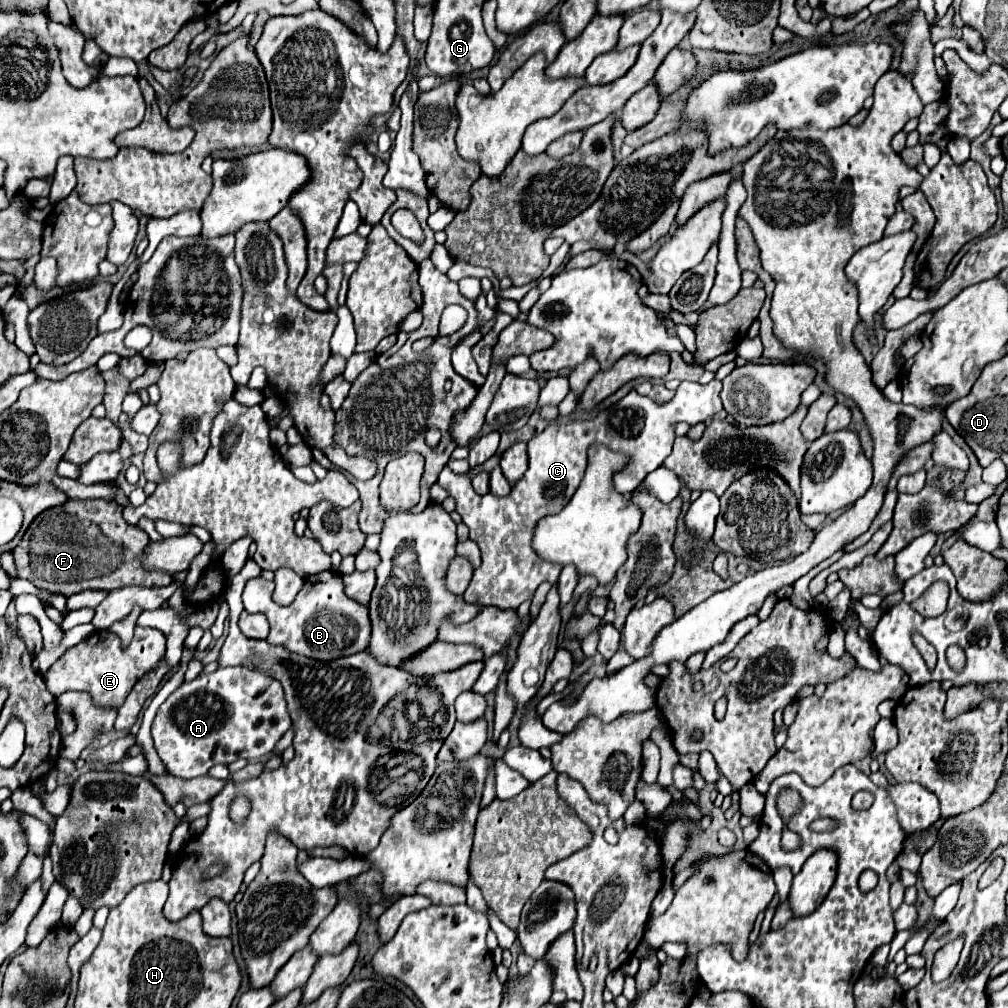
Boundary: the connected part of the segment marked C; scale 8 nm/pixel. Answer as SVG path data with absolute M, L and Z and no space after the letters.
M712 380L710 384L682 382L670 402L656 404L632 390L616 404L616 408L608 408L592 420L564 426L550 424L542 434L536 434L528 442L528 470L506 498L498 498L490 492L480 496L474 492L466 474L458 476L448 466L444 466L438 476L438 484L456 500L456 512L470 528L470 540L474 540L482 550L482 564L474 570L472 582L464 592L464 600L482 606L496 606L502 610L516 610L522 602L532 600L534 590L542 582L556 584L560 568L532 552L532 530L540 516L556 514L568 504L588 466L588 446L598 442L628 456L626 466L614 472L612 484L620 494L630 494L644 480L644 476L662 466L662 460L670 454L674 442L674 422L686 422L694 426L724 410L720 392L720 380Z

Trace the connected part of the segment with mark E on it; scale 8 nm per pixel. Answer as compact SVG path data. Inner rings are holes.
M136 628L134 640L126 650L120 648L118 636L109 630L94 632L93 636L68 648L54 664L52 670L44 674L46 686L54 696L68 690L78 690L90 694L100 708L120 708L130 694L132 686L150 670L154 670L166 654L166 636L156 628Z

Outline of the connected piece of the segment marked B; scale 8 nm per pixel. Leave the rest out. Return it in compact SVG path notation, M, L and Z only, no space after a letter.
M326 570L304 578L302 592L290 606L278 606L272 600L272 590L272 582L266 582L264 578L250 578L242 594L246 612L266 614L270 622L270 644L284 644L290 652L322 662L350 656L354 652L362 652L364 648L368 648L372 634L368 606L362 606L344 594L344 582L338 572Z

